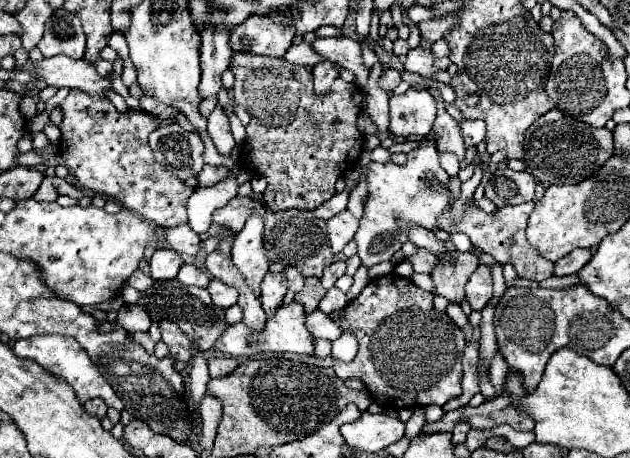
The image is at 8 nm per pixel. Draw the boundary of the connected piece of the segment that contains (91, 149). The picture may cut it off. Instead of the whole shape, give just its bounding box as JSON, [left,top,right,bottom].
[61,89,195,229]

